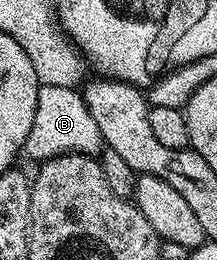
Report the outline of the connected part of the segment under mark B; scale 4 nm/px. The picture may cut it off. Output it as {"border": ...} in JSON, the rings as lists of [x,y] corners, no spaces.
{"border":[[[39,85],[36,116],[32,116],[32,128],[28,132],[28,140],[24,147],[25,157],[35,158],[35,163],[41,164],[49,158],[55,158],[57,154],[98,156],[103,149],[100,128],[96,128],[96,120],[92,120],[81,93],[68,88]]]}

